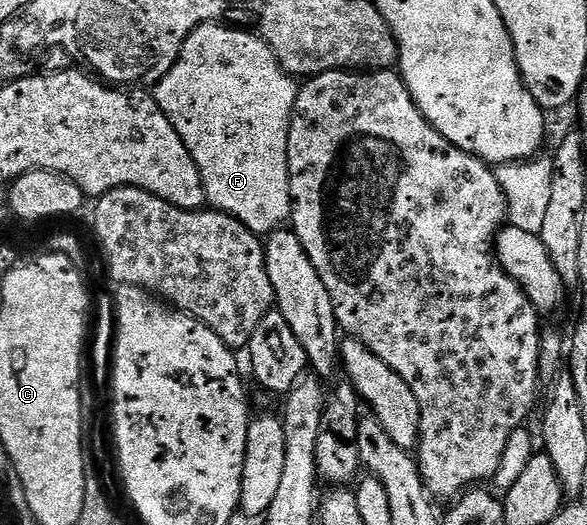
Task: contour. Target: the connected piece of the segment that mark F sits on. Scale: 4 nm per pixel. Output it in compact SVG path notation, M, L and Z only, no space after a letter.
M210 21L201 24L185 38L185 44L181 47L181 58L173 62L173 68L162 79L156 80L155 98L157 104L163 109L165 116L171 121L171 125L179 133L179 137L187 145L195 165L201 170L201 180L205 186L205 198L214 208L233 215L254 229L274 228L290 218L291 200L289 197L289 158L287 157L287 141L289 140L289 126L293 116L293 106L297 100L299 83L294 76L282 67L277 60L277 54L273 48L261 38L260 34L249 31L236 31L233 27L224 27L221 21Z

